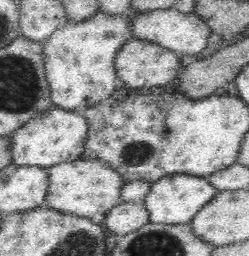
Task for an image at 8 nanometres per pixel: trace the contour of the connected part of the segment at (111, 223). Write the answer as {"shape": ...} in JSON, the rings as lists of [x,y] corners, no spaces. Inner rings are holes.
{"shape":[[[144,201],[120,202],[101,218],[102,224],[118,237],[137,232],[151,224],[151,215]]]}

